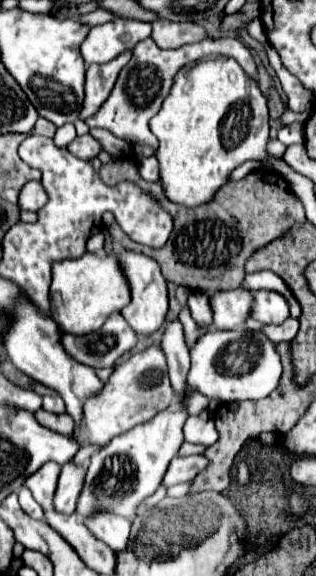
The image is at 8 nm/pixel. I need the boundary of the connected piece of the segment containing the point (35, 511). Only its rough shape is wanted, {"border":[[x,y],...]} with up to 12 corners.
{"border":[[27,487],[19,491],[19,503],[33,519],[43,519],[43,509]]}

